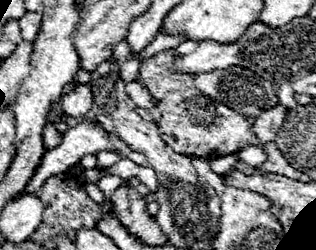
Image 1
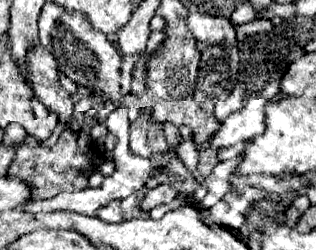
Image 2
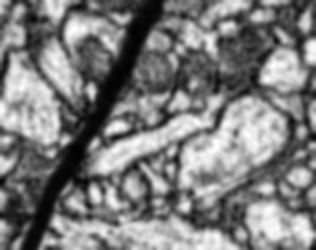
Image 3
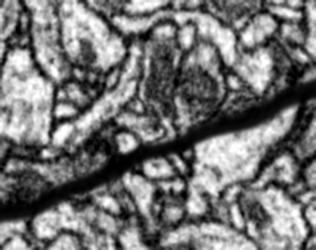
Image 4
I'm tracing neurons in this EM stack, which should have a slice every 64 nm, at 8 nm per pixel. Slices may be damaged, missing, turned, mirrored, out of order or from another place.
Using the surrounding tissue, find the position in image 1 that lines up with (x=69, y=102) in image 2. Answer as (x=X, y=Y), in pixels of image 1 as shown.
(x=139, y=208)

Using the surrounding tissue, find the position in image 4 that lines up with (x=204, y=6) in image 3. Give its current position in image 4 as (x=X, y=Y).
(x=248, y=18)

